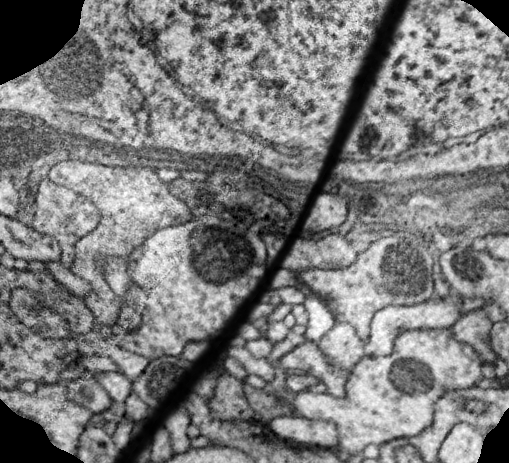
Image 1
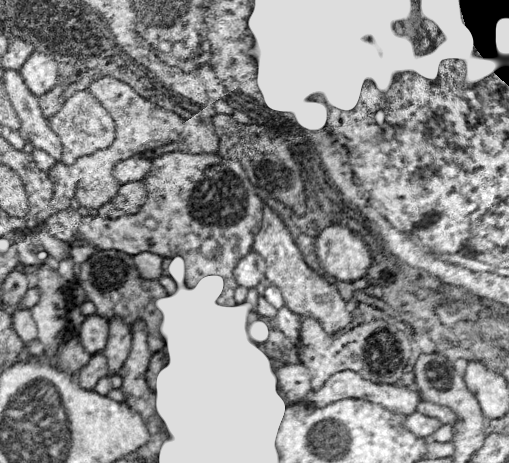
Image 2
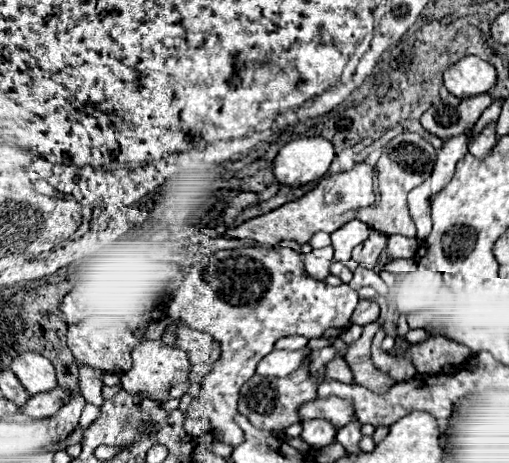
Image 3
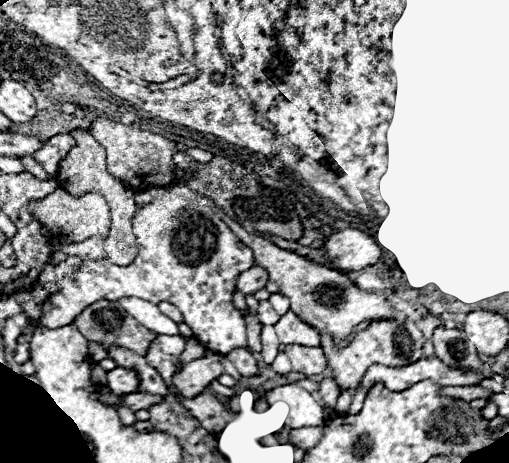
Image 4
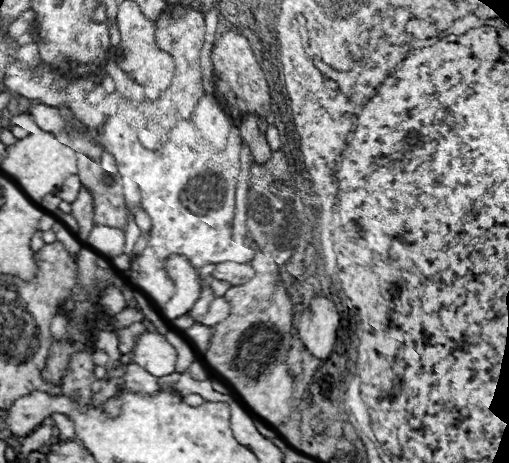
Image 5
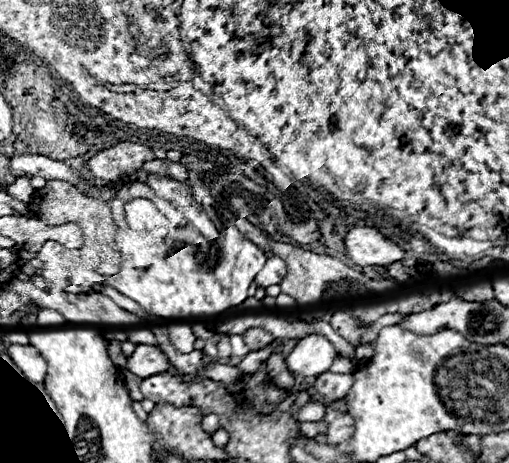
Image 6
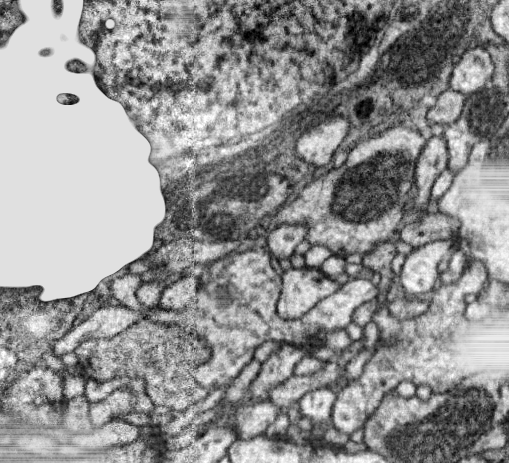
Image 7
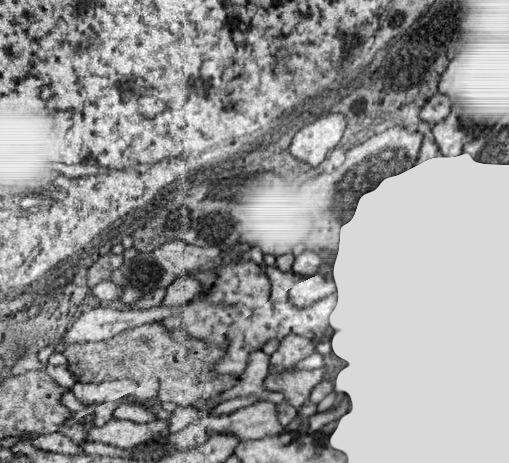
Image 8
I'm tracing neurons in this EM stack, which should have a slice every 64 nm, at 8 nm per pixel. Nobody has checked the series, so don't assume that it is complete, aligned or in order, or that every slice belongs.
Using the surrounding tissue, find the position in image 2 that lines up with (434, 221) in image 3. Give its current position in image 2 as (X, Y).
(339, 406)

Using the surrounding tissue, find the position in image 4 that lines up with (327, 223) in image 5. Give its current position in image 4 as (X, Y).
(308, 172)

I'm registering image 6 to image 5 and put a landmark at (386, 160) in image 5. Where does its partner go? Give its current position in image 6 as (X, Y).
(262, 81)

